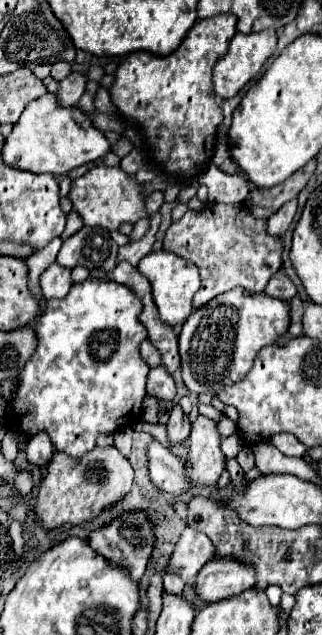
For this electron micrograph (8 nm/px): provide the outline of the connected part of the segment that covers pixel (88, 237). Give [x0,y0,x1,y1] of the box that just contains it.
[56,226,118,274]

